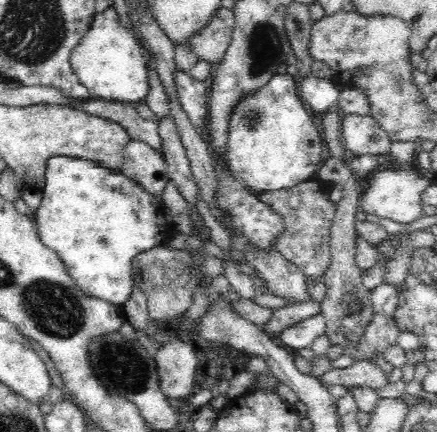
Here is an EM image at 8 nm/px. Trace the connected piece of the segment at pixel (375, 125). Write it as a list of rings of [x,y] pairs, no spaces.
[[[344,114],[341,139],[349,156],[386,155],[392,143],[389,134],[372,114]]]

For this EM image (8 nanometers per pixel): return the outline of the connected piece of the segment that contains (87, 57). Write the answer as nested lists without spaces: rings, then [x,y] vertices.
[[[113,6],[96,14],[88,32],[71,52],[70,64],[80,83],[90,91],[92,99],[137,105],[149,94],[148,66],[142,46],[123,25]]]

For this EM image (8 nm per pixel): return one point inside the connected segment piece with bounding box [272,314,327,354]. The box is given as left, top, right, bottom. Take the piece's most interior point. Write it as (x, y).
(301, 335)

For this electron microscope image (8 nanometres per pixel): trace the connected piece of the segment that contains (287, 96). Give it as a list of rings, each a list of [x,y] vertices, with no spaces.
[[[276,73],[262,88],[246,95],[228,118],[228,164],[248,190],[257,193],[282,191],[309,181],[322,164],[322,136],[312,121],[312,112],[300,100],[296,82],[289,73]]]

